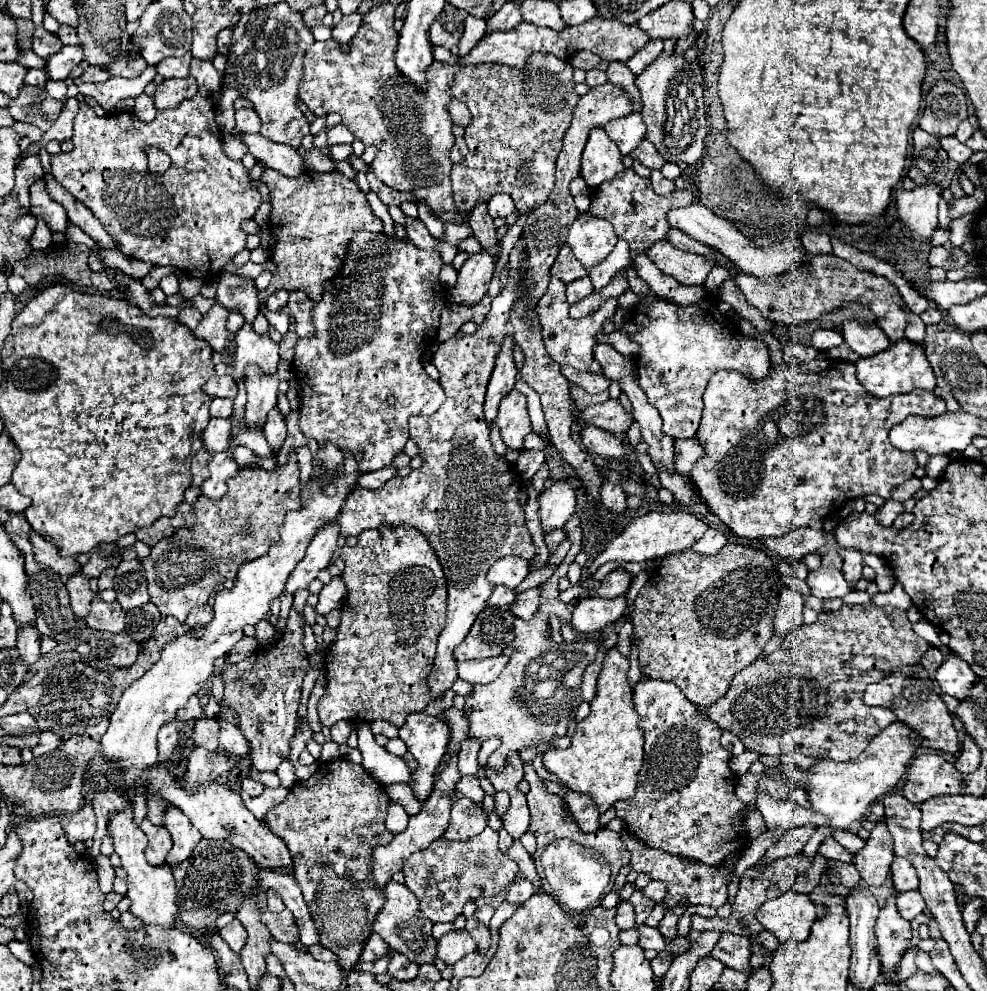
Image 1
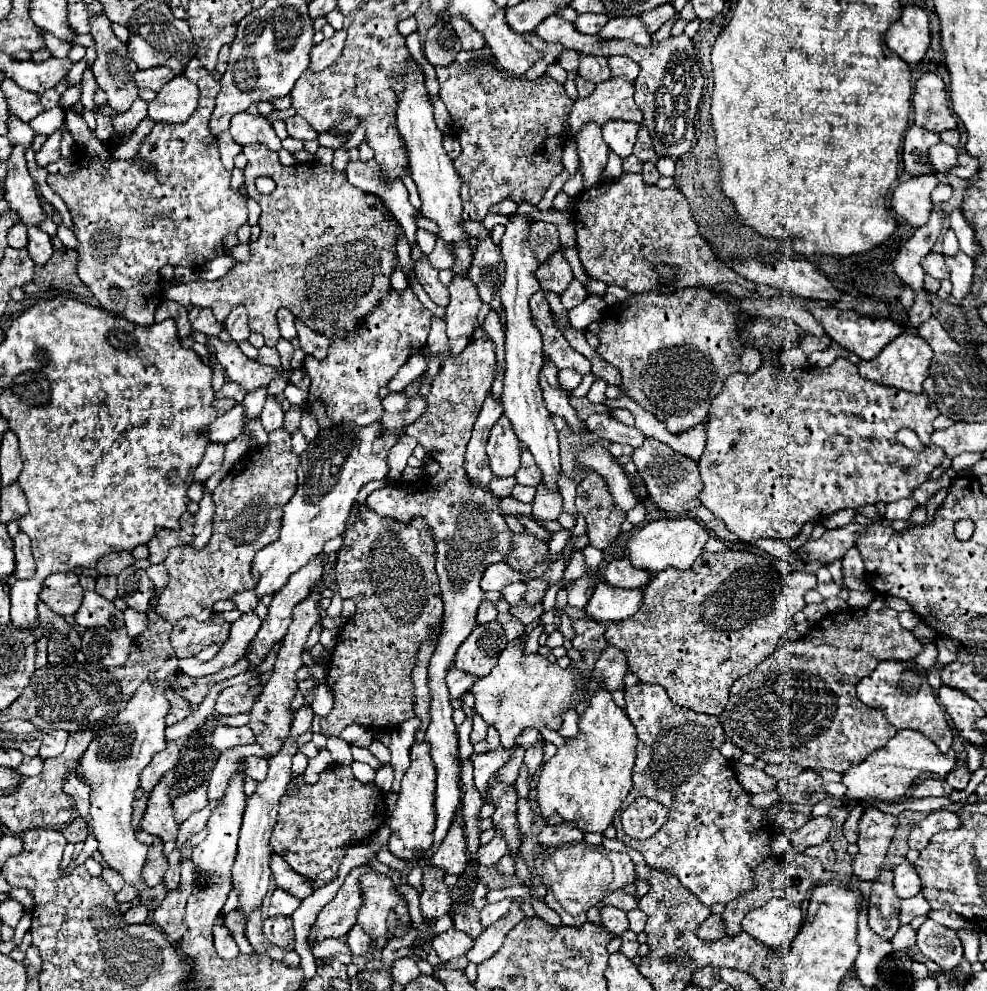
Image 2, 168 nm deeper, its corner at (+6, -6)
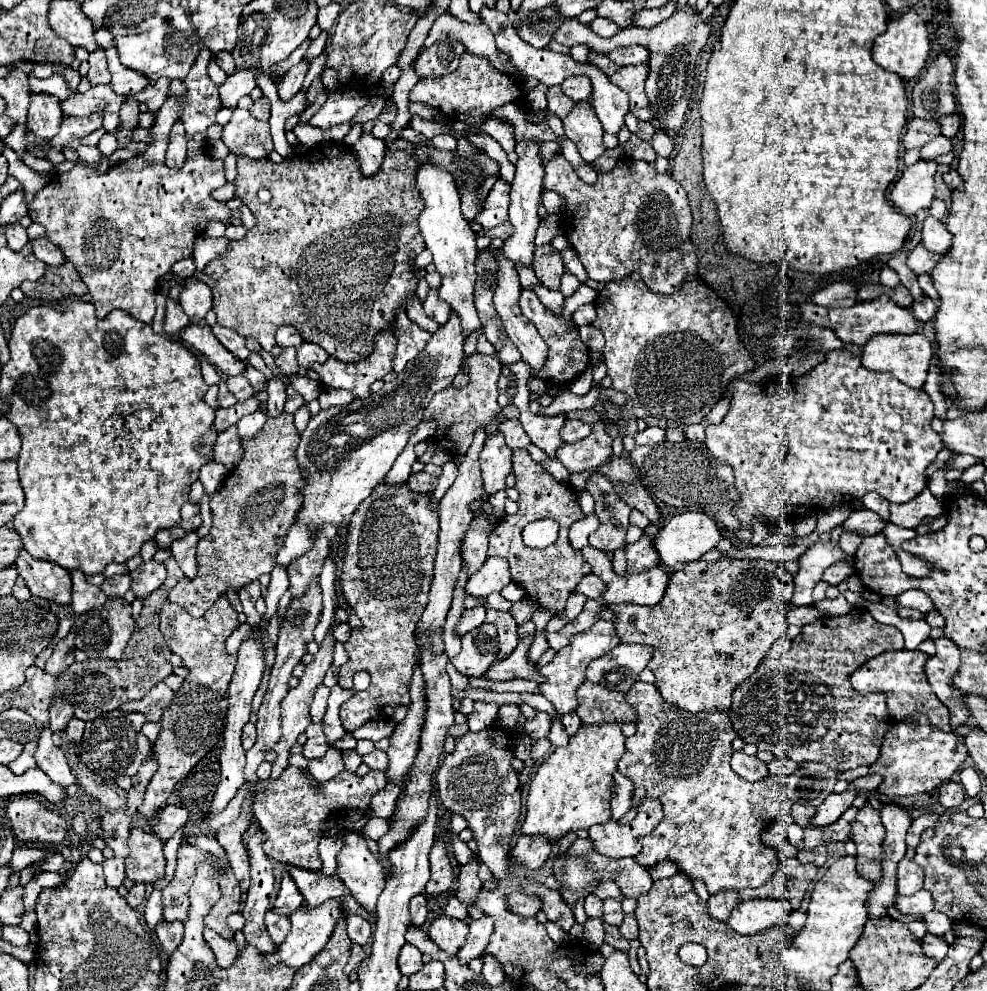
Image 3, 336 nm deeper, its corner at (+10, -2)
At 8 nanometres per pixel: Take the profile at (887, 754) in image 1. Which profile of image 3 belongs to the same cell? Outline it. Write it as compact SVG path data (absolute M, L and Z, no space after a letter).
M924 718L918 722L916 728L906 722L894 722L884 736L882 754L874 762L874 766L870 766L870 772L884 776L884 782L878 788L880 794L888 798L914 796L932 792L940 784L950 782L952 774L960 770L966 756L968 750L964 746L964 736L956 732L942 732L940 728L930 726Z

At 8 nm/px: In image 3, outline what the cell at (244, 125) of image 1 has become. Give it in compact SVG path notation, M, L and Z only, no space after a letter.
M236 108L230 122L224 126L222 142L234 156L248 156L252 160L266 158L272 152L272 136L268 122L250 116L248 110Z

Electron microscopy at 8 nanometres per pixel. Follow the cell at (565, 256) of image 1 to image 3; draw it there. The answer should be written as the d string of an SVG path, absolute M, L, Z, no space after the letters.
M550 244L536 246L534 256L532 256L532 268L534 268L538 280L546 288L550 288L550 290L560 288L560 276L564 272L564 262L556 248L552 248Z

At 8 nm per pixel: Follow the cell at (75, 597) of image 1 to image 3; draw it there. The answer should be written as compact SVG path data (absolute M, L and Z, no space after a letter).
M24 548L18 552L16 566L18 574L24 578L34 596L54 600L58 604L70 604L72 580L66 568L52 562L36 560Z

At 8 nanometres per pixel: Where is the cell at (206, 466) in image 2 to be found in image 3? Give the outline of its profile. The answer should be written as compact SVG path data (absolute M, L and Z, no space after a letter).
M230 426L228 430L224 430L214 446L214 460L224 464L228 470L234 470L240 460L244 456L244 448L240 444L240 436L238 436L238 426Z

